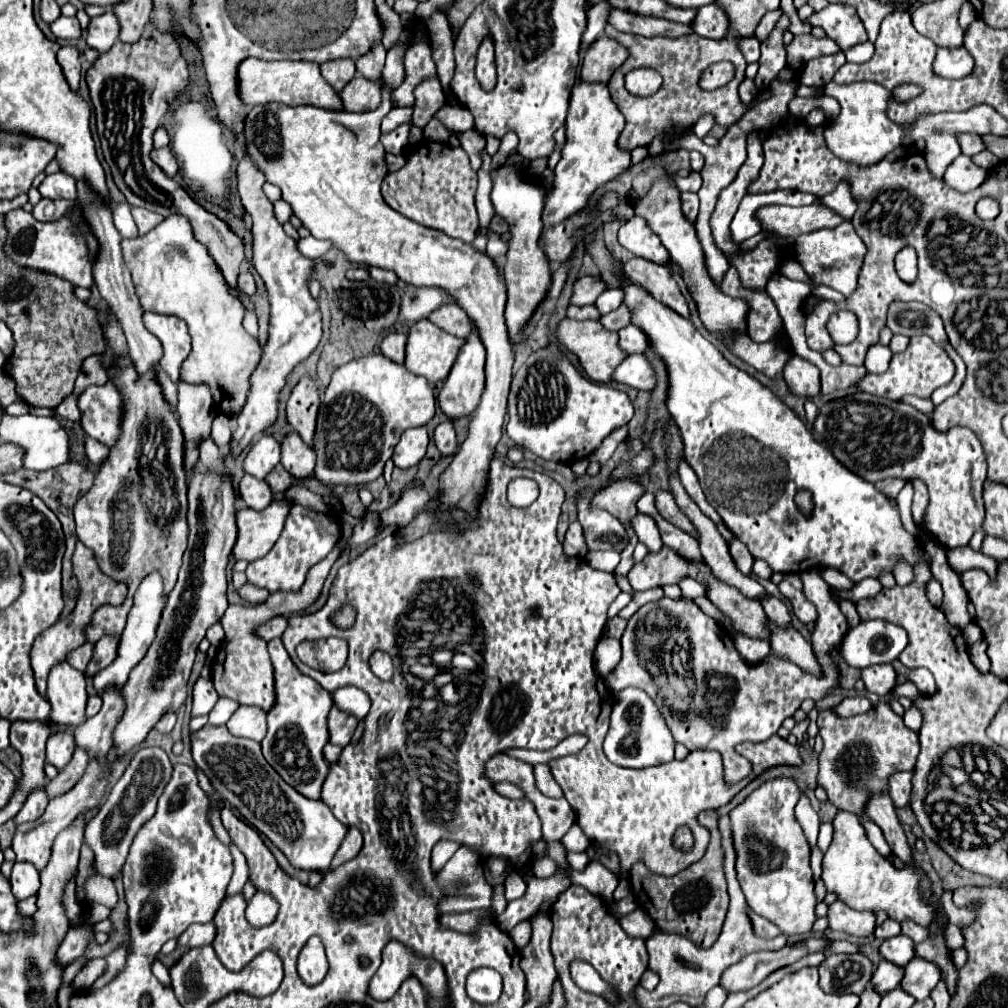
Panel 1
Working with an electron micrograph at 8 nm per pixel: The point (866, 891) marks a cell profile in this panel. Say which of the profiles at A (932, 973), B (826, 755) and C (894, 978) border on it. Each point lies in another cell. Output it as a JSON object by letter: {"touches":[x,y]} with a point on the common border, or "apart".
{"A":"apart","B":{"touches":[852,813]},"C":"apart"}

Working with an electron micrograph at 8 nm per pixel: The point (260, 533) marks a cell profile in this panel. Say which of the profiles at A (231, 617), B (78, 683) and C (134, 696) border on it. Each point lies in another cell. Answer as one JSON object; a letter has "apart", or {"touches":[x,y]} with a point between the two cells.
{"A":"apart","B":"apart","C":{"touches":[236,531]}}

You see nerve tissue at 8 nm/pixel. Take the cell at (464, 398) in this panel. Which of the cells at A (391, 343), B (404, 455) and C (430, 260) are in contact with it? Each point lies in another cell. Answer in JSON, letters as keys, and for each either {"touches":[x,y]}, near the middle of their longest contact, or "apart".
{"A":"apart","B":"apart","C":{"touches":[484,366]}}

